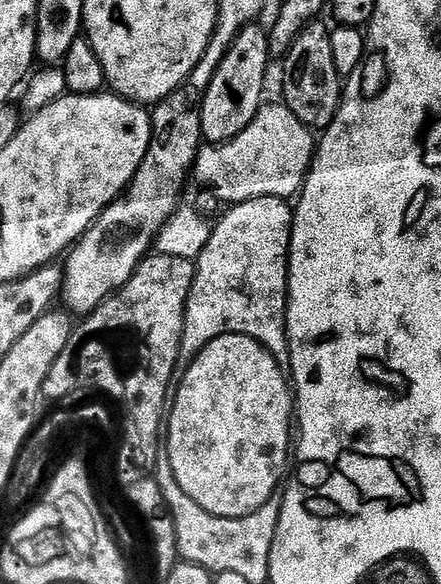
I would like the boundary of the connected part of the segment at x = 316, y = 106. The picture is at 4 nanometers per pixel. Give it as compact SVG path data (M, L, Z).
M324 20L312 21L303 32L301 32L288 53L284 54L285 61L285 97L283 104L290 109L303 123L311 130L324 131L329 128L330 123L335 119L335 115L341 110L343 100L343 78L335 67L335 58L331 52L331 29L324 25Z

